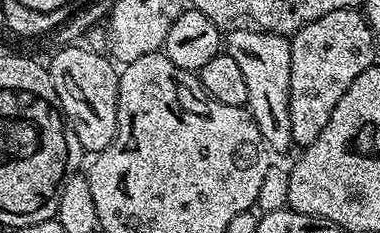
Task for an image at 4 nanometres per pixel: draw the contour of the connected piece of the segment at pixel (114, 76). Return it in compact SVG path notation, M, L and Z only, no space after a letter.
M66 43L51 61L48 61L52 87L56 87L58 106L70 130L80 139L80 147L87 154L97 155L112 143L116 135L118 110L119 70L105 52L85 49L80 43Z

